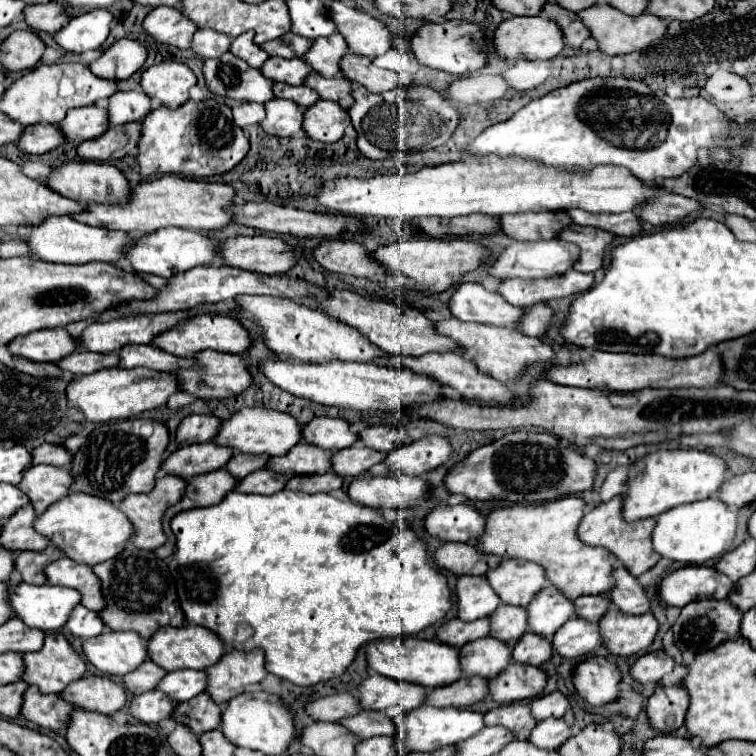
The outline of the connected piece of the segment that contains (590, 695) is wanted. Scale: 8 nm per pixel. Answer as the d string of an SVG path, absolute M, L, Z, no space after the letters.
M593 656L579 662L573 674L575 690L591 706L613 702L619 694L619 688L617 688L619 682L621 682L621 674L617 666L603 656Z

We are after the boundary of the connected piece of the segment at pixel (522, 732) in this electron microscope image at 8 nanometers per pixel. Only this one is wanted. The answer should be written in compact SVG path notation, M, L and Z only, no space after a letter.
M513 702L503 704L485 714L485 726L503 726L513 732L515 740L527 740L531 728L535 728L535 720L531 718L529 704Z

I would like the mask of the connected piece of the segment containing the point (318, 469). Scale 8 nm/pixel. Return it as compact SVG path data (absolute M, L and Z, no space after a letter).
M307 442L295 444L285 456L269 458L267 468L271 472L287 474L287 476L297 476L297 474L325 474L331 466L331 452L317 448Z

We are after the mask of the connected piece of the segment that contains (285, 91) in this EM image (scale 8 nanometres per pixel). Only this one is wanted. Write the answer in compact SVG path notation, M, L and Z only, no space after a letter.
M279 82L273 84L273 94L275 94L275 98L291 100L303 108L309 108L311 104L315 104L319 100L317 92L307 86L291 86L291 84L279 84Z

